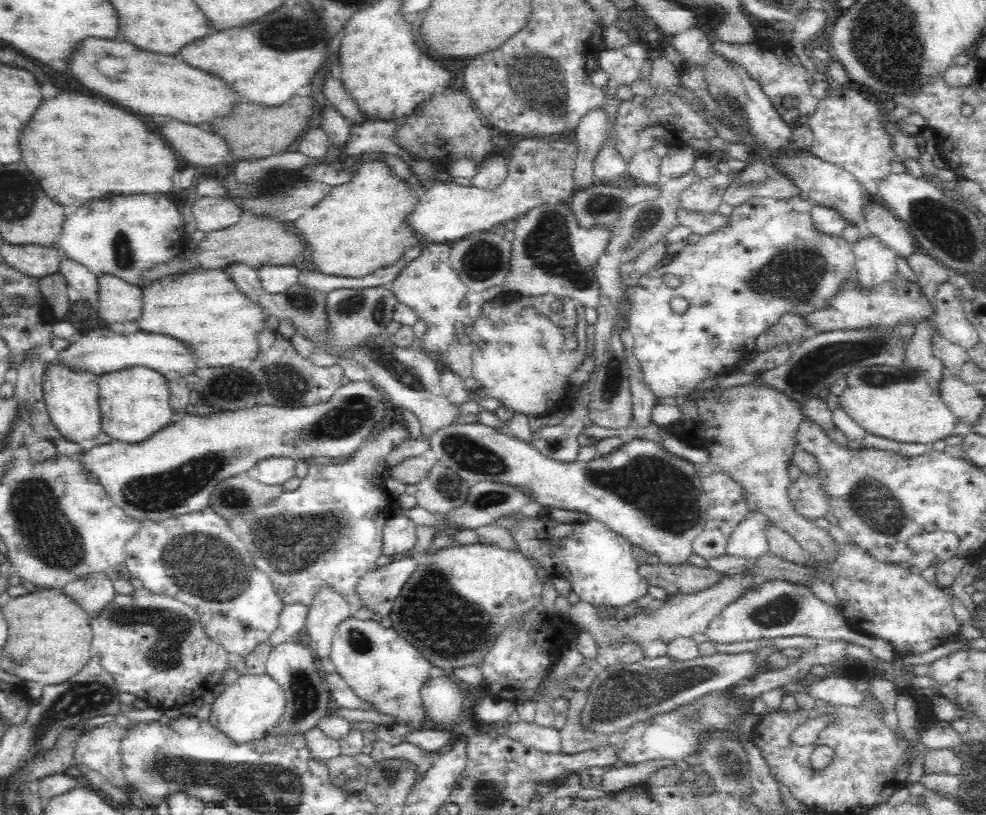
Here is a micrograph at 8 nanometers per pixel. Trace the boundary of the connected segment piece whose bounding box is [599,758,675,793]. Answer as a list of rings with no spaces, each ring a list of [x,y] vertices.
[[[655,758],[633,765],[610,766],[601,776],[599,784],[602,792],[611,793],[617,790],[626,790],[645,783],[646,777],[659,768],[672,766],[675,762],[669,758]]]

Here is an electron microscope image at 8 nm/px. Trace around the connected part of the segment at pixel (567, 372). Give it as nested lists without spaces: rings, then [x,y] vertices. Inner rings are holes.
[[[577,304],[576,342],[575,350],[567,350],[563,338],[556,333],[552,321],[544,313],[534,307],[521,308],[514,316],[514,320],[505,320],[498,329],[496,340],[484,348],[475,350],[471,354],[472,377],[482,384],[482,390],[487,397],[495,398],[514,413],[524,415],[539,415],[559,413],[570,410],[574,404],[570,391],[570,376],[584,363],[587,352],[587,327],[585,307]]]

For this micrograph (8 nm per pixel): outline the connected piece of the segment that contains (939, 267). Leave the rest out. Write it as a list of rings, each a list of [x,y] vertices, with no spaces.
[[[923,251],[909,254],[906,259],[918,278],[920,288],[923,288],[934,305],[936,285],[939,282],[948,281],[953,271],[929,254],[925,255]]]

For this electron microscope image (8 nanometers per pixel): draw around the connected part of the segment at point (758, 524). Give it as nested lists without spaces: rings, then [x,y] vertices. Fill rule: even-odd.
[[[750,512],[748,517],[739,522],[727,538],[725,555],[734,559],[750,561],[769,551],[763,528],[770,524],[764,516]]]

